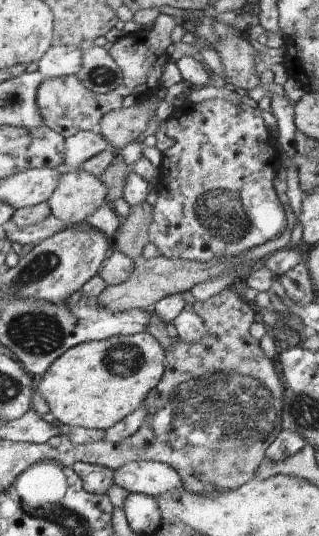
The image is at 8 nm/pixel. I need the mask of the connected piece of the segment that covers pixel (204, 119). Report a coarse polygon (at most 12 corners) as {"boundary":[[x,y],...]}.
{"boundary":[[257,102],[167,119],[149,242],[185,261],[281,235]]}

